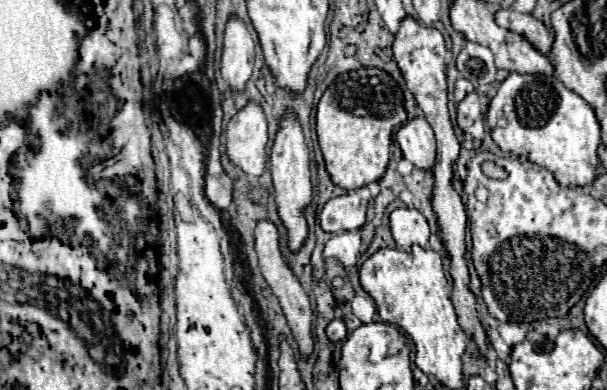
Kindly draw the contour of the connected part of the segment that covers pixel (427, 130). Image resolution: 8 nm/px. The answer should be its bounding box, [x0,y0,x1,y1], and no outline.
[396,116,436,170]

